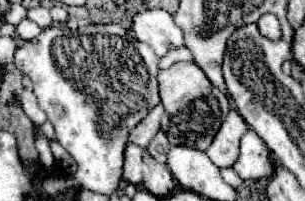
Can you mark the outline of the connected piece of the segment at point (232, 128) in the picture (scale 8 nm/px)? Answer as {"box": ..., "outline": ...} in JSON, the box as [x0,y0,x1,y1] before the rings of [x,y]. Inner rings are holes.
{"box":[206,109,248,167],"outline":[[[232,109],[224,119],[212,145],[206,149],[206,155],[210,157],[210,161],[216,167],[232,167],[234,159],[238,159],[238,145],[246,131],[248,131],[246,121]]]}

